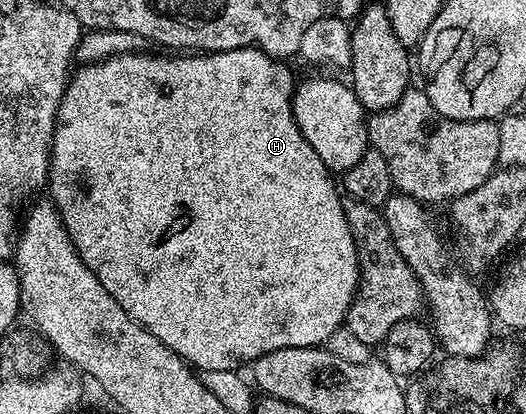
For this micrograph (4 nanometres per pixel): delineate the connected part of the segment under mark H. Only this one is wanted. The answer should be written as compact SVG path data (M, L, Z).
M244 47L243 49L231 49L230 51L211 51L208 53L157 53L161 55L149 55L150 53L134 53L132 55L112 55L109 59L104 59L102 63L86 63L78 66L72 72L69 84L65 87L63 101L59 105L57 114L57 124L53 134L53 149L49 153L49 187L48 198L51 200L57 212L61 214L63 225L79 257L81 263L95 273L99 285L123 305L123 309L139 325L143 325L167 349L171 349L177 356L185 360L190 367L198 372L214 371L215 369L231 369L232 371L244 368L252 364L254 360L263 357L264 354L273 350L287 349L288 347L318 347L328 344L329 338L337 331L342 330L345 322L345 314L349 311L349 306L353 304L353 294L357 292L357 278L359 277L359 265L357 264L357 254L355 253L355 241L351 237L351 229L347 225L347 217L343 213L342 192L333 184L334 176L319 161L319 156L315 154L315 149L307 145L303 133L293 116L293 92L295 90L295 78L288 71L286 64L280 59L272 59L267 53L263 53L257 47Z

